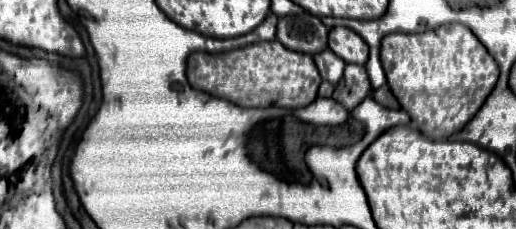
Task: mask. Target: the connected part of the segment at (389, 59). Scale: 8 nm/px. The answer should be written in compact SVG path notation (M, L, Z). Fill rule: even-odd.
M445 24L421 34L387 34L381 42L381 64L401 108L433 140L449 138L461 130L481 108L499 78L497 62L463 24Z

